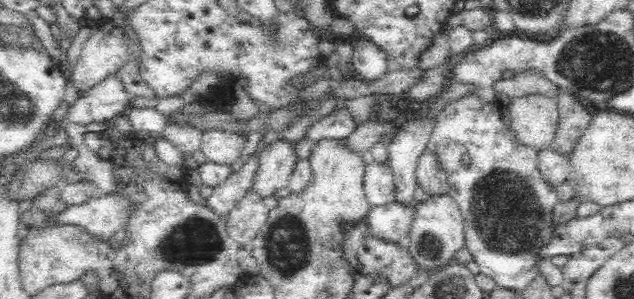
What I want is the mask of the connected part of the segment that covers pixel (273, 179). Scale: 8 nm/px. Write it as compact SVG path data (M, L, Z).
M286 142L262 145L249 191L268 203L273 202L278 195L286 192L296 161L294 147L290 147Z

